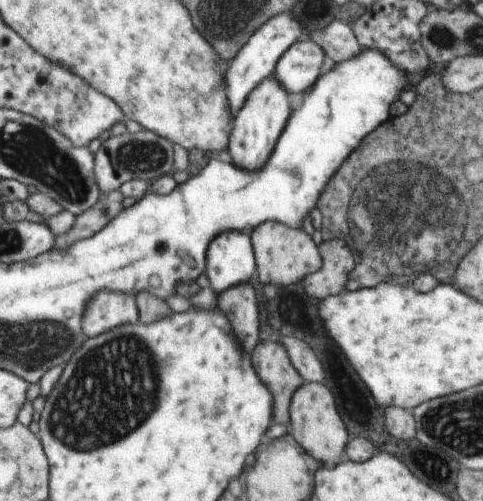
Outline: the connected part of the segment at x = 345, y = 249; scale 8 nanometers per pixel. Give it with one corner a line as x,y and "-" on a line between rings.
341,238
322,241
319,246
322,268
303,278
304,291
314,299
325,300
346,291
348,273
354,269
356,261
350,247

